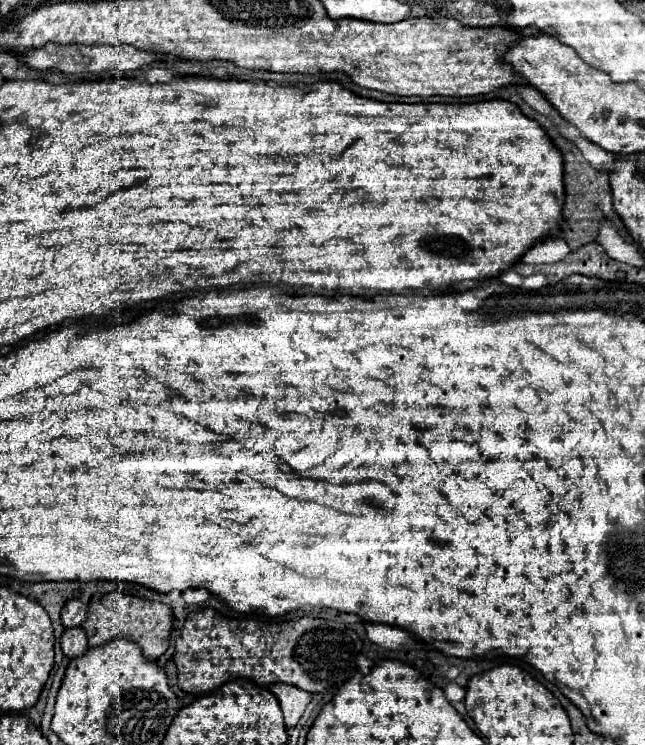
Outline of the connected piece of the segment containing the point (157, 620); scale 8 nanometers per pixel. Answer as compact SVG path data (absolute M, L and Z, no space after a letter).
M109 592L97 600L91 600L87 610L87 620L83 622L83 630L87 632L89 646L101 646L111 638L127 638L141 646L143 656L147 660L157 660L169 648L171 626L173 626L173 612L167 604L135 598L121 592Z

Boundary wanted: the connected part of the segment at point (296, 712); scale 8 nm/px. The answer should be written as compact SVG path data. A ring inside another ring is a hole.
M271 684L269 690L277 696L277 700L281 704L281 710L285 716L285 726L293 728L299 722L305 706L309 704L311 694L301 688L289 686L289 684Z

